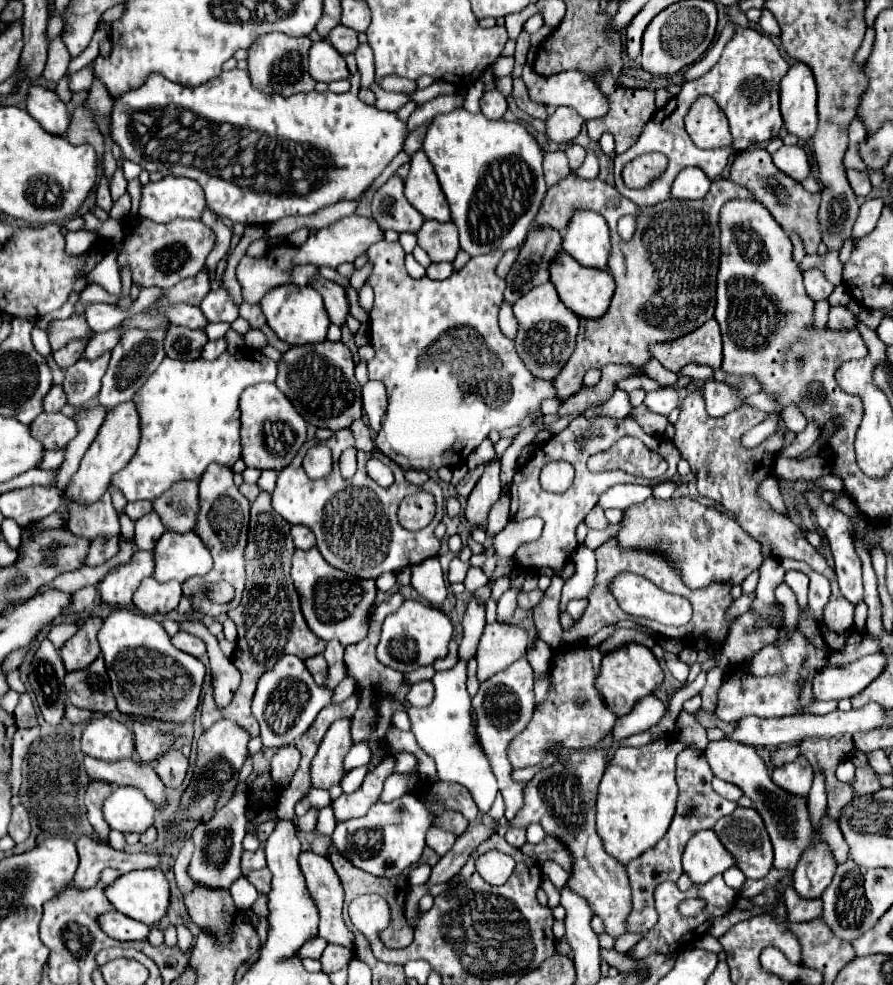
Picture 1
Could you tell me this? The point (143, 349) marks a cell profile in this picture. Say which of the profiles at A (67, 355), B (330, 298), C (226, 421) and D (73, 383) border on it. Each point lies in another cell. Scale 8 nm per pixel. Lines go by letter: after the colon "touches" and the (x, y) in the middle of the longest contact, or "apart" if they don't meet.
A: apart
B: apart
C: touches (147, 379)
D: touches (102, 378)

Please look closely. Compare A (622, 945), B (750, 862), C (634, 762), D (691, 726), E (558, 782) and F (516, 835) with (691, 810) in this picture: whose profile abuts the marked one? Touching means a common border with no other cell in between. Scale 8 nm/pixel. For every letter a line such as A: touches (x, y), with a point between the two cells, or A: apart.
A: touches (634, 933)
B: touches (724, 815)
C: touches (673, 813)
D: touches (695, 747)
E: touches (631, 898)
F: apart

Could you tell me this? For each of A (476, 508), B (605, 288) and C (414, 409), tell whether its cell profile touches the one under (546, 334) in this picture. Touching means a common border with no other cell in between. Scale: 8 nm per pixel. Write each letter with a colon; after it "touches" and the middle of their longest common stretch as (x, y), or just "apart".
A: apart
B: touches (562, 301)
C: touches (526, 366)

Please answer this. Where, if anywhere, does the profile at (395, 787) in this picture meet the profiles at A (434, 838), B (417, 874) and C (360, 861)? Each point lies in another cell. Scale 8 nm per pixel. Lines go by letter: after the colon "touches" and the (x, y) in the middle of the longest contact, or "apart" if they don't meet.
A: apart
B: apart
C: touches (393, 799)

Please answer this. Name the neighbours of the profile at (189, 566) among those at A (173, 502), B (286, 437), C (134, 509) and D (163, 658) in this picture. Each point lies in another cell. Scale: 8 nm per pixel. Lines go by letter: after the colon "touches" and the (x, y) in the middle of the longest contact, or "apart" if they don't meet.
A: touches (178, 531)
B: apart
C: apart
D: apart

